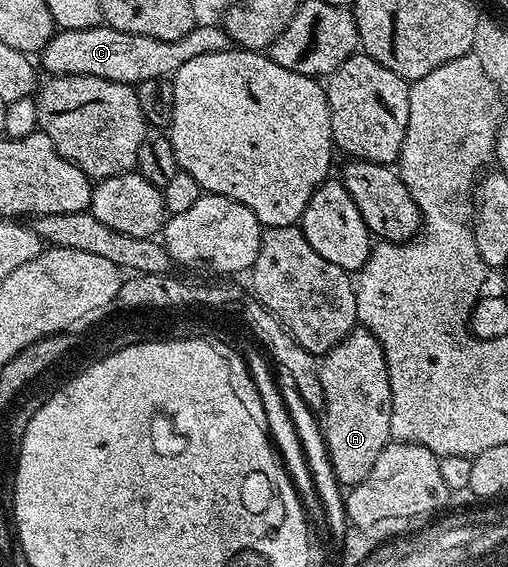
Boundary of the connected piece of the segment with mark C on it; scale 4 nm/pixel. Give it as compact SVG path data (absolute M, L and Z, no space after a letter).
M110 25L91 26L85 30L60 30L49 40L42 51L44 66L52 76L65 74L85 74L114 82L124 82L135 87L137 82L151 78L168 78L175 75L186 60L194 60L194 56L210 56L214 52L226 52L233 49L234 43L223 25L197 26L186 36L173 42L159 42L156 38L138 36L130 32L116 30Z

